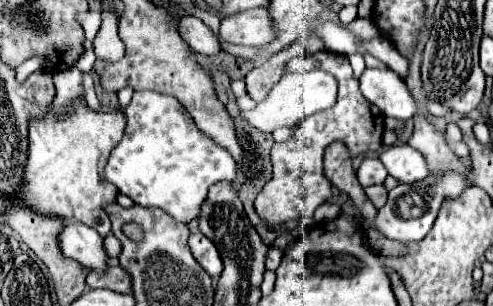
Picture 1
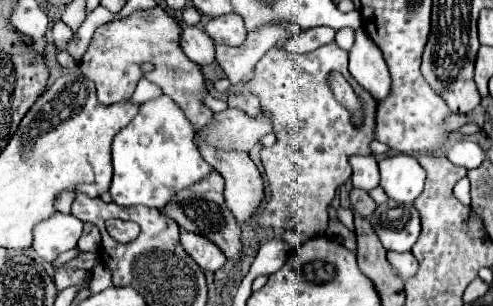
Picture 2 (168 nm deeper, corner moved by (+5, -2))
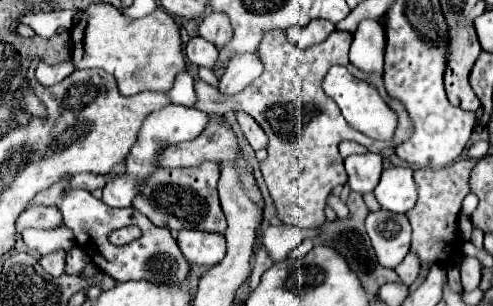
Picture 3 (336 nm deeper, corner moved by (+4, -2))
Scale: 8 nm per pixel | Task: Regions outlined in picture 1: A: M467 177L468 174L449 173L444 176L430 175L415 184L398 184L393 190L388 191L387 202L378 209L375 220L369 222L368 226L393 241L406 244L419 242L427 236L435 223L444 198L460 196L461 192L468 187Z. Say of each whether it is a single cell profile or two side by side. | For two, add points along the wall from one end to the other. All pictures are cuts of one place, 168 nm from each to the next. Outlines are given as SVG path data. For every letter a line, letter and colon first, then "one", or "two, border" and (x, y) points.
A: one

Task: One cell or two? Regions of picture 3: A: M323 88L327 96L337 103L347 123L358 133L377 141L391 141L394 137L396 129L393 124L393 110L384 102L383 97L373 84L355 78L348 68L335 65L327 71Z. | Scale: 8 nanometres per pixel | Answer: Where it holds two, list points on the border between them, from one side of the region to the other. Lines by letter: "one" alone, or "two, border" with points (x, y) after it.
A: one

